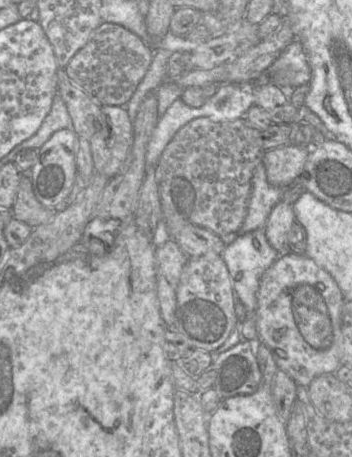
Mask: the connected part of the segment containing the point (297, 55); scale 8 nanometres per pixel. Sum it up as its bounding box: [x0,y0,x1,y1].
[266,40,311,90]

